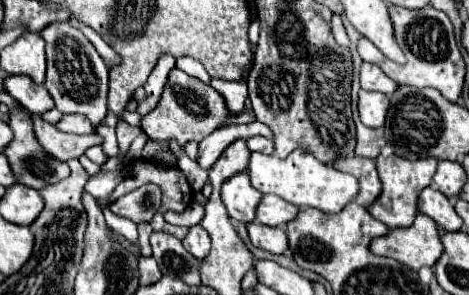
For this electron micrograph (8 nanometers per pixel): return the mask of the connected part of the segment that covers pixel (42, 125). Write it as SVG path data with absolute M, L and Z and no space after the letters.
M33 115L35 135L41 143L41 147L59 161L69 161L73 157L81 157L87 147L101 145L101 137L95 135L71 135L59 131L55 125L45 123L41 115Z

